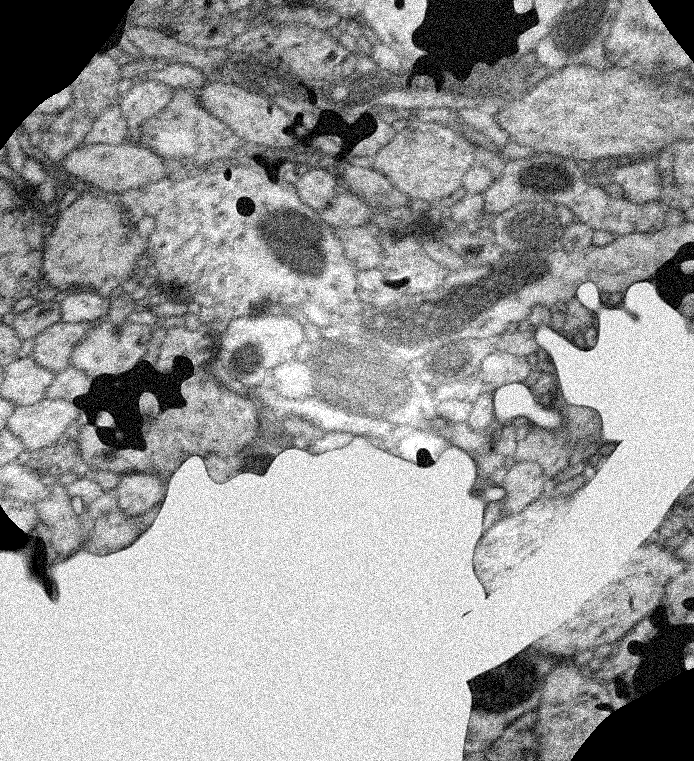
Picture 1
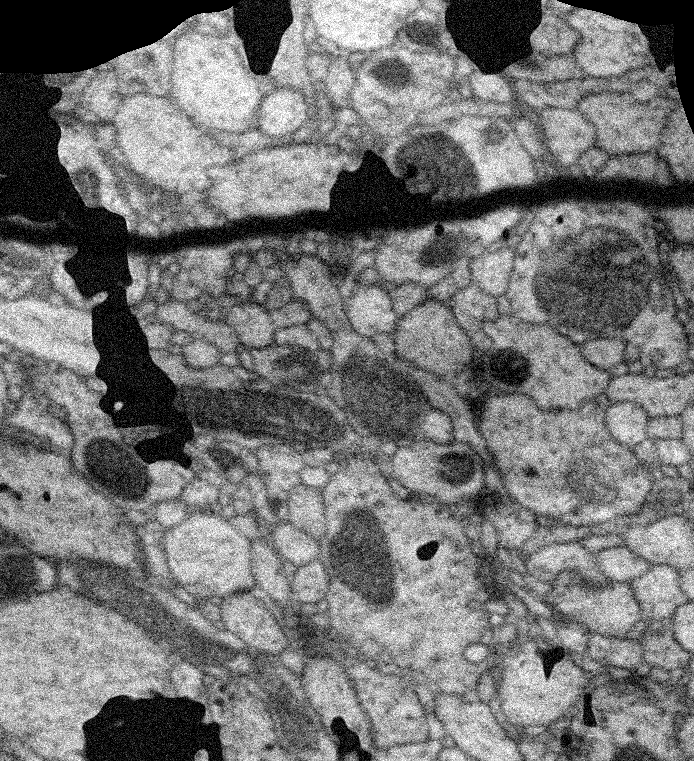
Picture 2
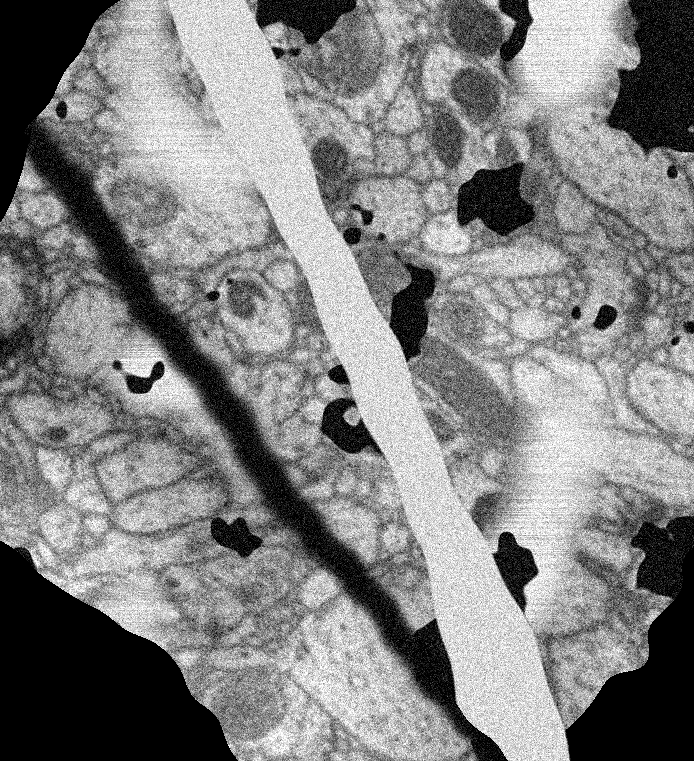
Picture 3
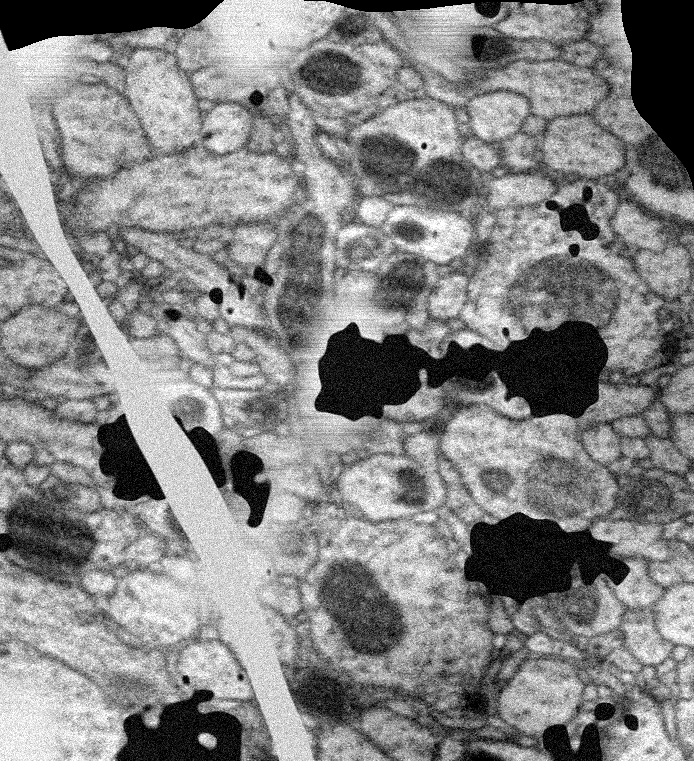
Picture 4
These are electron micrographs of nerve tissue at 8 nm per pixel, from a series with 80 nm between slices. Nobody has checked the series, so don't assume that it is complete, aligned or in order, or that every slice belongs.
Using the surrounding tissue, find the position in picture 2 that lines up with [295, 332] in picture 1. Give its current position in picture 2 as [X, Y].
[407, 463]

